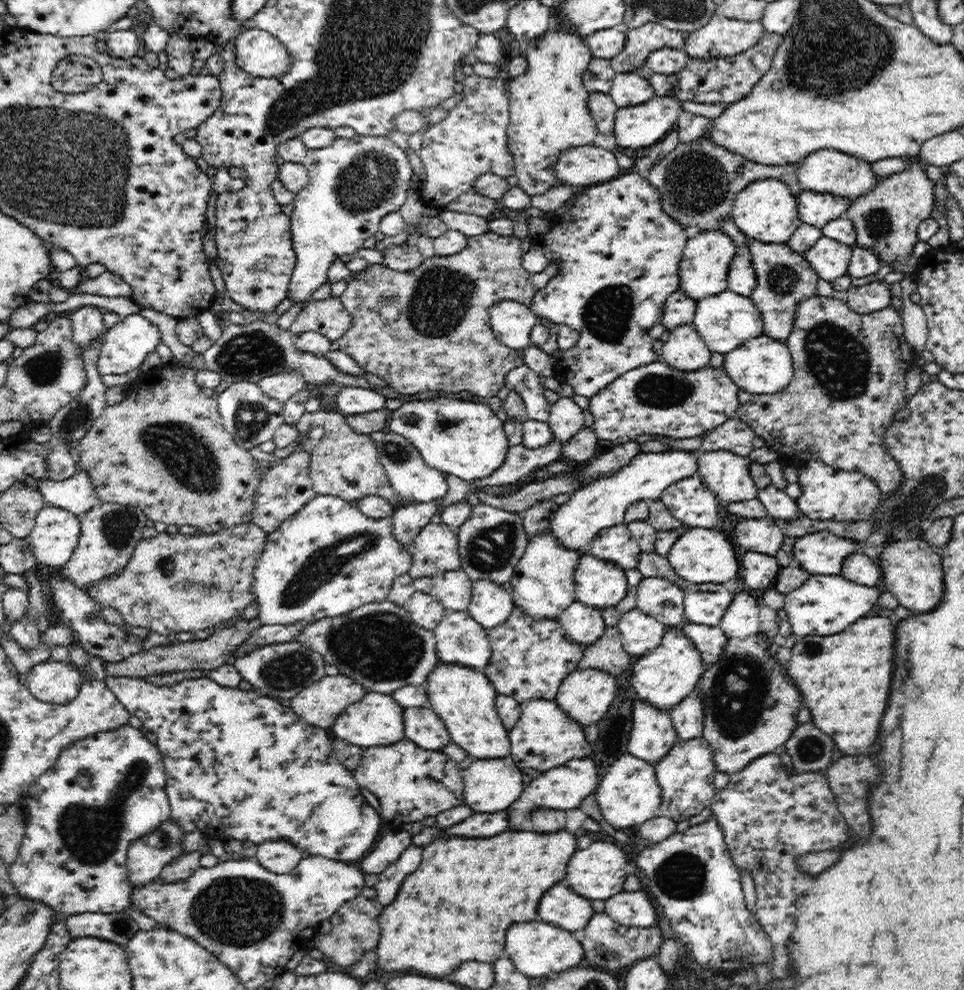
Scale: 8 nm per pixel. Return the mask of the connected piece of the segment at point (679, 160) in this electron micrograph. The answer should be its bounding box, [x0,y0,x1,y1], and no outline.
[648,136,801,231]

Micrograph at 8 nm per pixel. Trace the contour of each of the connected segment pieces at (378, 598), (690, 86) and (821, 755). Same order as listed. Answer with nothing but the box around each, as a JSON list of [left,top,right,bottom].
[[252,495,413,625],[638,33,783,104],[783,724,837,772]]

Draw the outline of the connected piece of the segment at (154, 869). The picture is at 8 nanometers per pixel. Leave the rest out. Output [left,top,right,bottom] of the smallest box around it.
[127,820,184,888]

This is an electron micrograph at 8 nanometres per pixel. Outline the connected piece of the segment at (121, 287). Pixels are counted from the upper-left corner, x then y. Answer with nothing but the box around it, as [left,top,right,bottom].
[70,270,132,298]

